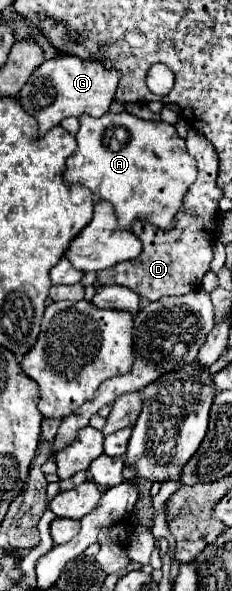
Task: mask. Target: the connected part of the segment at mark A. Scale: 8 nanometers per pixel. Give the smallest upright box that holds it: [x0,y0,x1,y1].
[65,113,197,229]

